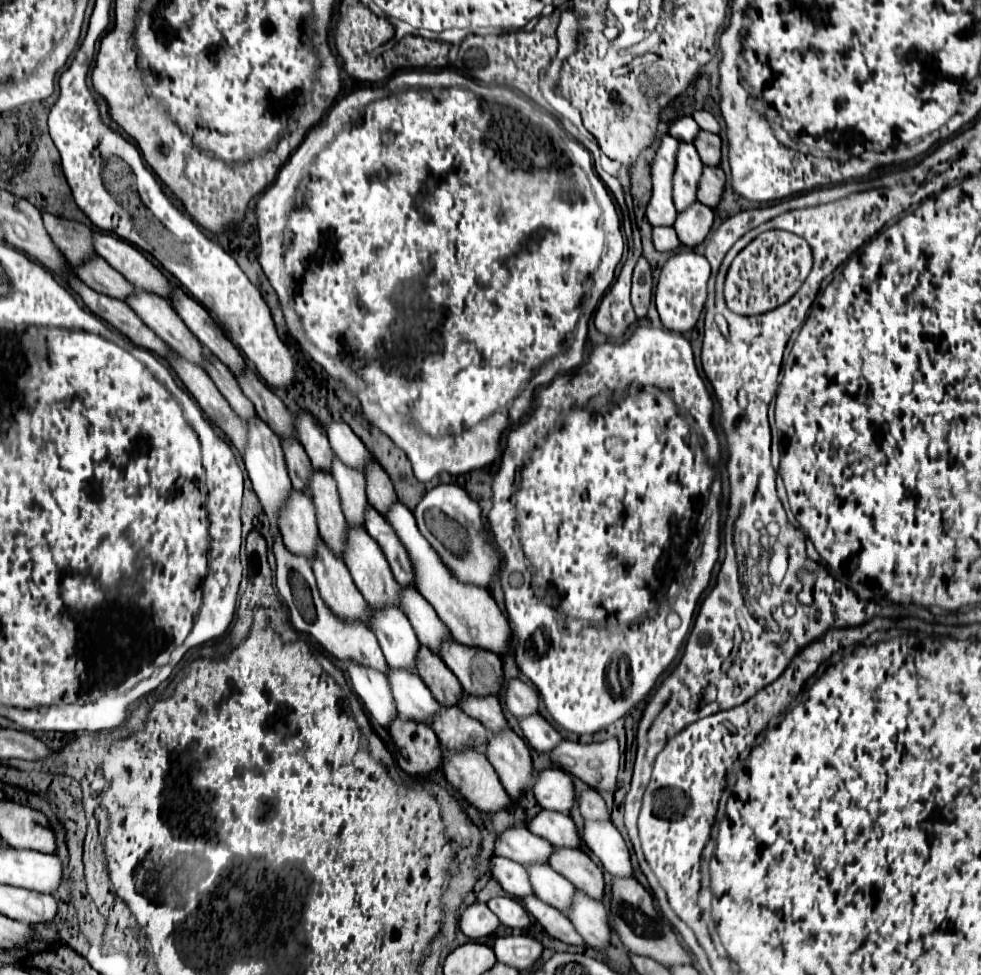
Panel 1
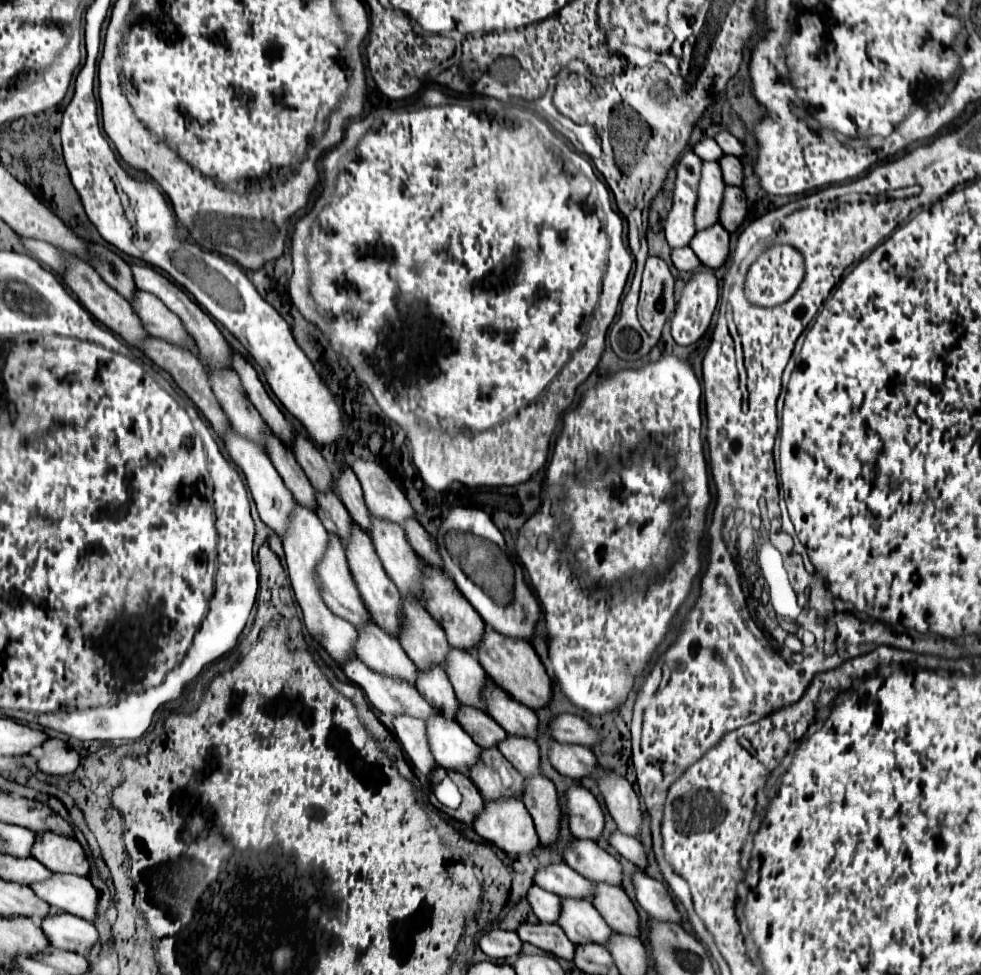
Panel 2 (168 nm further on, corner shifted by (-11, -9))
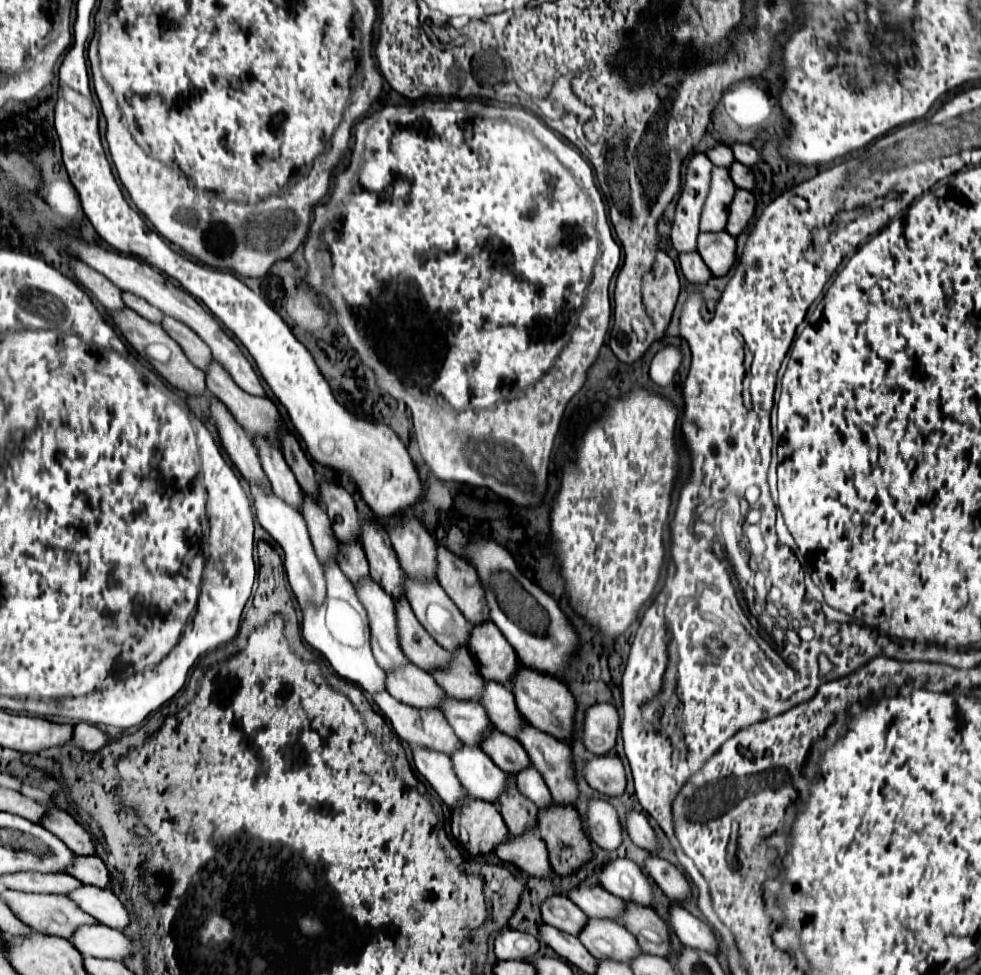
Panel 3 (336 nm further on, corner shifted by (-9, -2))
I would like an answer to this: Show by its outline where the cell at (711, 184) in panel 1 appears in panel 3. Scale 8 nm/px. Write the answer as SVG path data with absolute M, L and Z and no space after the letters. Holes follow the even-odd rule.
M736 189L734 201L730 203L730 215L728 215L728 225L726 225L726 231L732 237L736 237L748 225L750 217L754 215L754 207L756 207L754 195L746 189Z

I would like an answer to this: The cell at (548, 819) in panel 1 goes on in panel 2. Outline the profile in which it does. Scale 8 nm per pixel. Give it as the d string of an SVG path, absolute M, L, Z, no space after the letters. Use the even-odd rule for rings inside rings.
M574 840L564 852L564 860L590 882L622 888L622 864L592 840Z

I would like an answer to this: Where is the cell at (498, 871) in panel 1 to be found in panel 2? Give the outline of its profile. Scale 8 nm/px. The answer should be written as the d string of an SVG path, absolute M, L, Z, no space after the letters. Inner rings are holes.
M532 886L528 892L528 902L540 922L550 922L550 924L558 922L562 912L562 902L556 894L550 894L540 886Z

